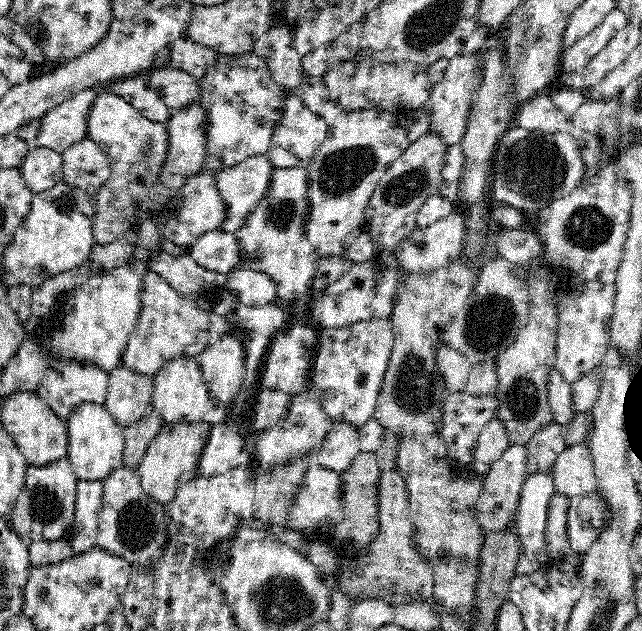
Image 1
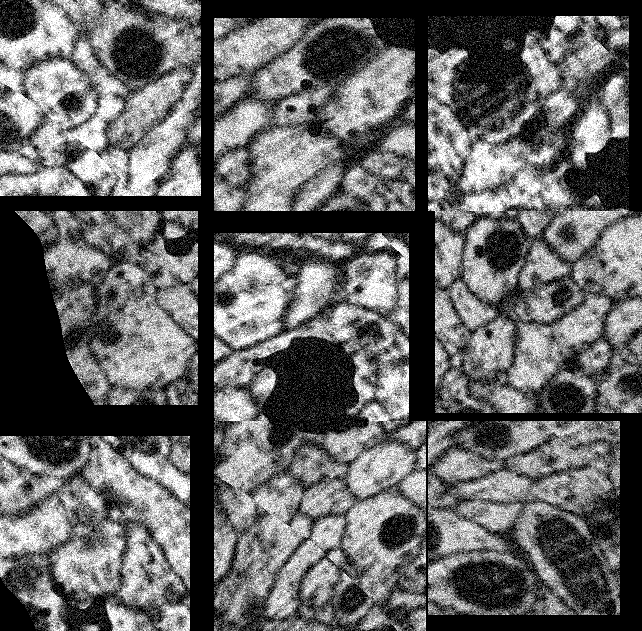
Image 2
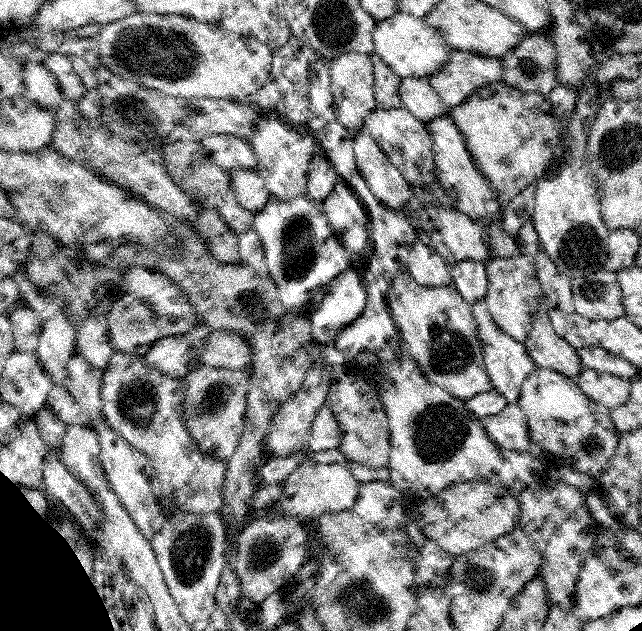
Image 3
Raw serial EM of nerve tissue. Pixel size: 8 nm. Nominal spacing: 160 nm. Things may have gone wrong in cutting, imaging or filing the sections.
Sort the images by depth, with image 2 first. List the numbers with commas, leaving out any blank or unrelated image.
2, 3, 1

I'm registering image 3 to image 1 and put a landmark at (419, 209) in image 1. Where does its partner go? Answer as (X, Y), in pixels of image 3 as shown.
(343, 427)

